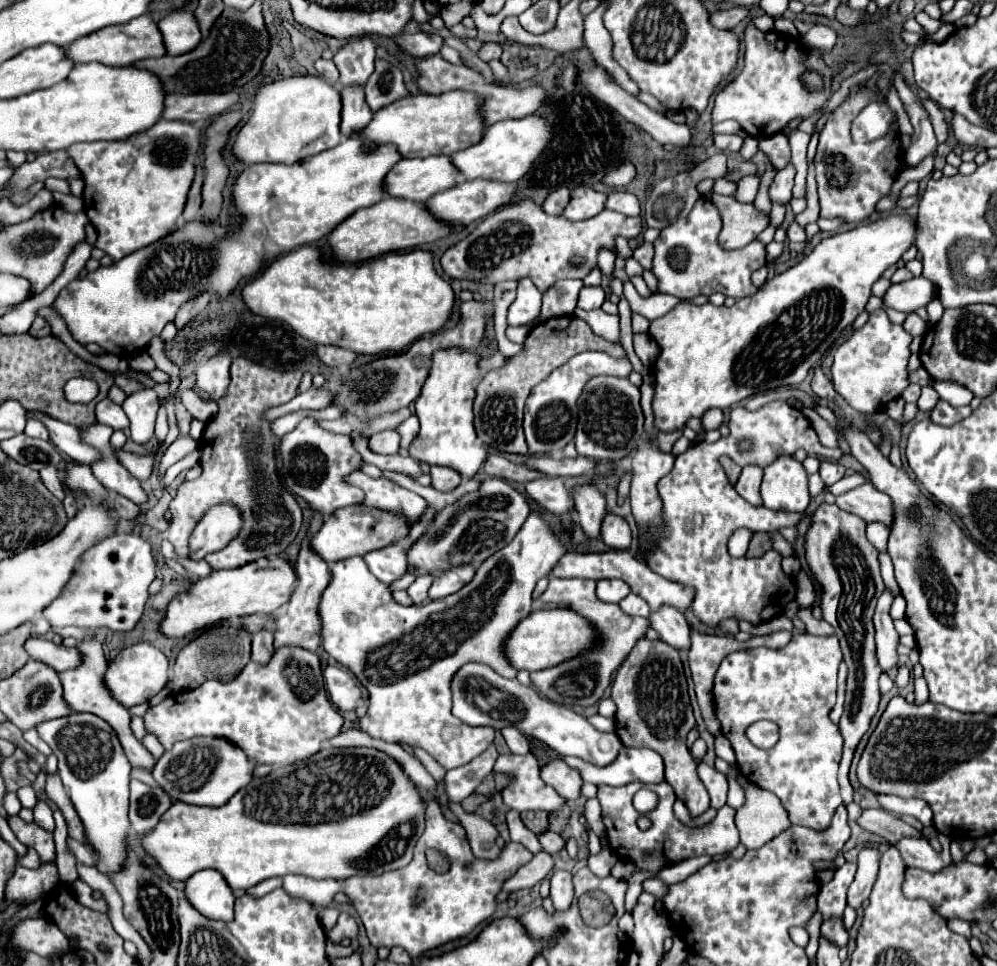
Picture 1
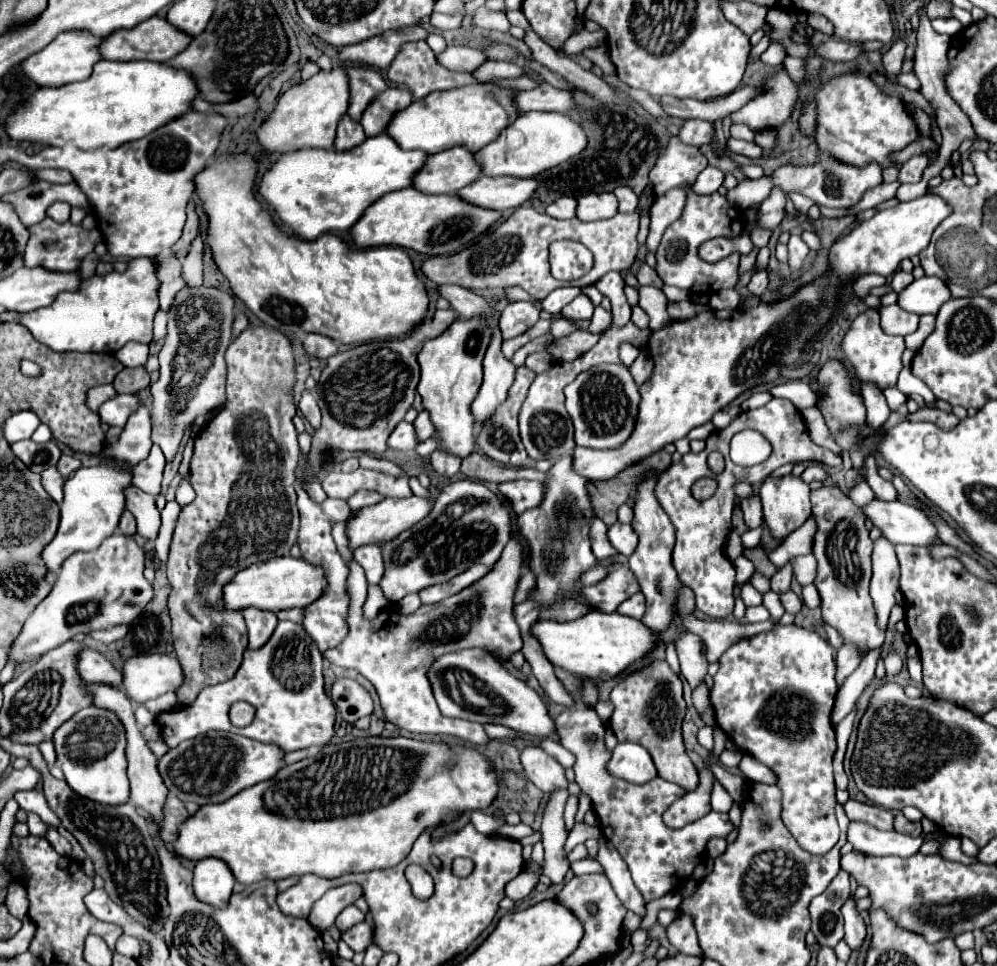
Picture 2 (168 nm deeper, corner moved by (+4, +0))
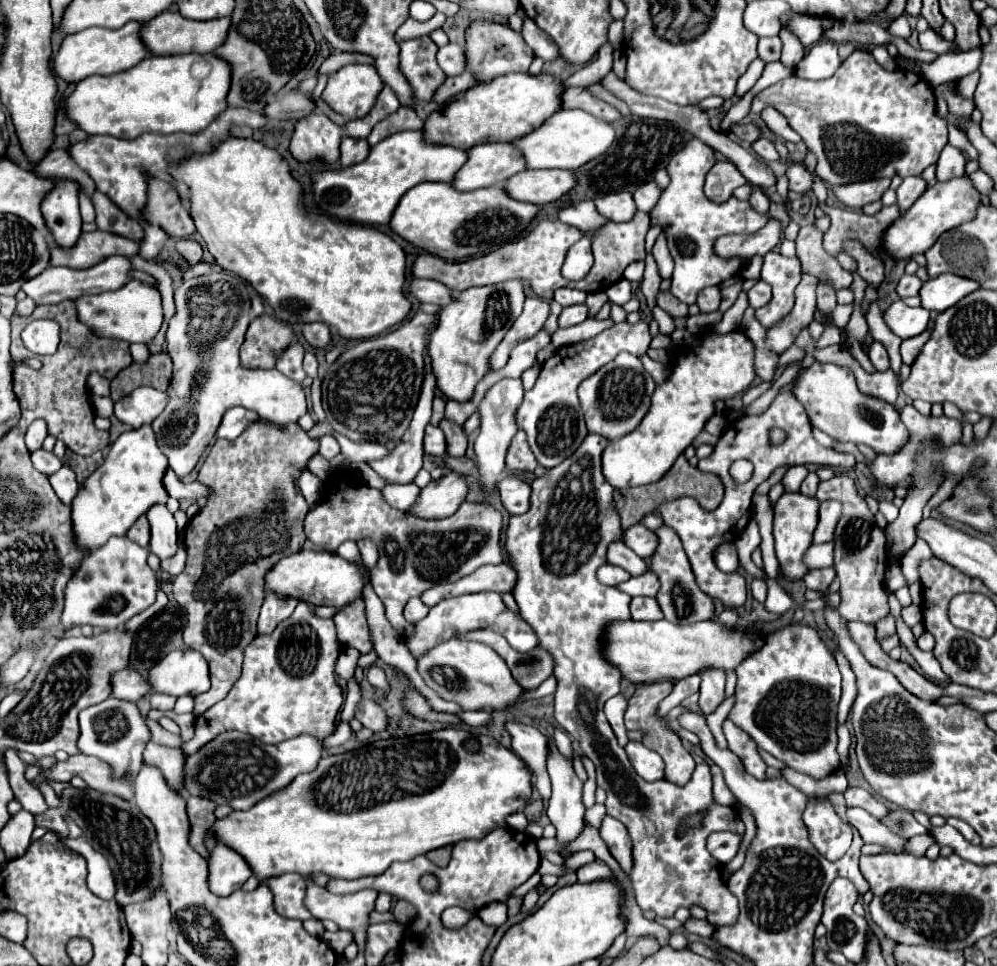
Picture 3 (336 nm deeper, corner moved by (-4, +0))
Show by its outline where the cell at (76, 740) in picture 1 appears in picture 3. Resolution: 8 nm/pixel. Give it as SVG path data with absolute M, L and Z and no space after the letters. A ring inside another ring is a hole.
M109 697L99 705L83 709L79 713L79 725L81 725L81 737L79 737L77 745L79 745L81 753L95 755L95 757L107 761L113 767L115 777L121 777L125 773L131 773L131 777L135 777L139 773L139 769L143 765L143 751L151 739L151 731L135 703Z

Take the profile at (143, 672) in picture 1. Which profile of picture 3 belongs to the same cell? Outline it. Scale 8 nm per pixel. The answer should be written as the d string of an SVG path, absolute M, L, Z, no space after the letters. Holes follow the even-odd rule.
M171 651L149 673L153 691L167 695L199 695L209 691L209 665L197 651Z

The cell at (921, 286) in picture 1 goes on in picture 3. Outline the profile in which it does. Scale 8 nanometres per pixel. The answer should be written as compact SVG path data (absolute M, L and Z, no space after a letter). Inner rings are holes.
M941 273L935 279L929 279L923 289L921 289L921 303L927 311L945 311L953 307L957 301L961 301L965 295L973 293L977 287L981 287L977 281L951 275L951 273Z

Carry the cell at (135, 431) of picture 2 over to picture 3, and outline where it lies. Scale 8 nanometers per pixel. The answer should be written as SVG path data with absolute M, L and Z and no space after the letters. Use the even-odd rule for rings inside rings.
M143 425L139 429L131 429L131 431L123 433L123 435L119 435L119 439L111 445L105 463L95 473L91 473L87 477L85 487L79 489L79 493L77 493L75 501L73 501L73 531L75 531L77 545L81 549L97 549L97 547L105 545L105 541L109 537L125 535L127 529L141 515L145 515L153 505L157 505L157 503L165 505L167 499L169 499L167 493L165 493L165 487L163 487L163 475L165 475L167 467L169 467L167 457L157 447L151 425Z

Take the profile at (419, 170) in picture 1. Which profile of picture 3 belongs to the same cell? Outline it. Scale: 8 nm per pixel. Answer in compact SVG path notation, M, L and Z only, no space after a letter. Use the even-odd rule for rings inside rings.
M483 143L471 147L467 153L467 163L453 179L453 187L459 191L505 185L509 177L525 171L525 157L521 157L513 143Z

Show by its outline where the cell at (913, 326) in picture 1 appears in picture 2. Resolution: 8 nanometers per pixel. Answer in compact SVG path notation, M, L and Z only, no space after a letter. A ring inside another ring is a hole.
M899 305L881 307L881 327L887 335L909 335L917 329L919 315L903 311Z

